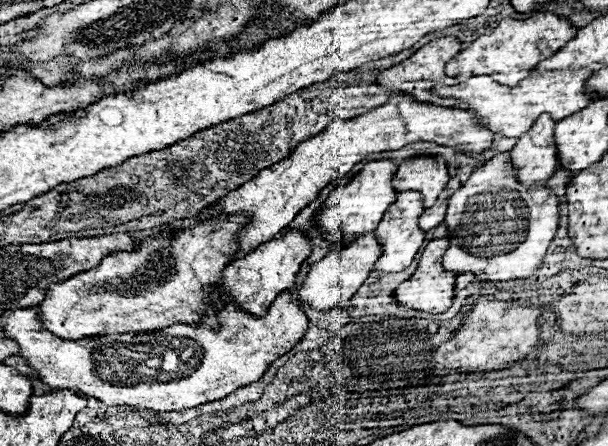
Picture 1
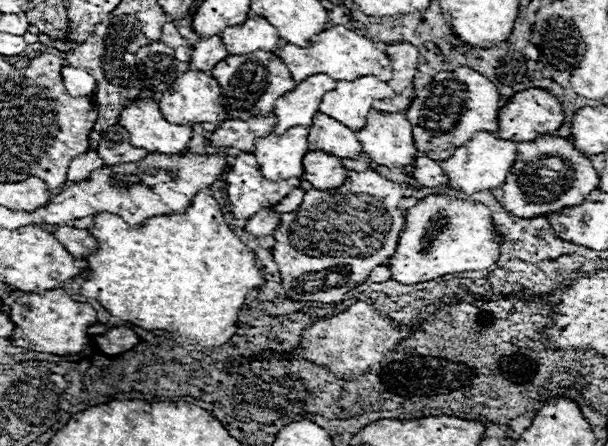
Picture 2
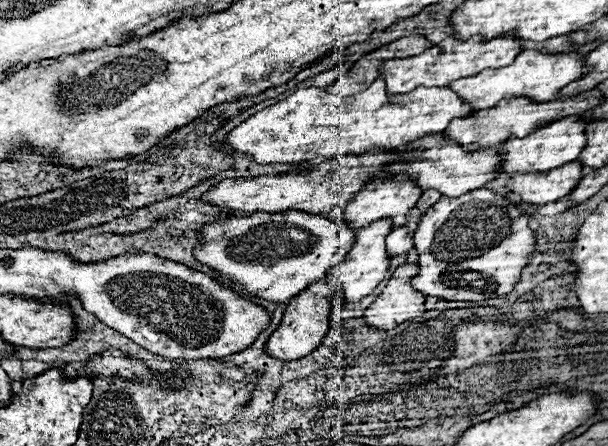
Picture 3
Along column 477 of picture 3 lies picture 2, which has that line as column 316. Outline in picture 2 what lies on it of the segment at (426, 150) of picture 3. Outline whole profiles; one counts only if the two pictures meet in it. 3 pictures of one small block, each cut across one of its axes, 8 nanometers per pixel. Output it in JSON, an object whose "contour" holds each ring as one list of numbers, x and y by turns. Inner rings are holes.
{"contour":[[312,150,304,156,302,166,304,166,302,180,308,180,316,190,332,190,344,184,346,178,344,166,334,156]]}

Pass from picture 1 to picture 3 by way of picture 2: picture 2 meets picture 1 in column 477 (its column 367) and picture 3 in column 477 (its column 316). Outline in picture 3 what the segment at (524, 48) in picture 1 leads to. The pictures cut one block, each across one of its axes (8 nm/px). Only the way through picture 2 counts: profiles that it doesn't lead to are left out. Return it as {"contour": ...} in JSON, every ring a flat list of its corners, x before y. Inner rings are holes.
{"contour":[[506,34,506,36,496,36,494,40,484,42,482,36,472,36,468,40,458,40,454,36,448,36,444,42,438,46,428,48,426,52,412,56,412,58,394,58,388,60,380,76,386,80,386,90,390,94,406,94,412,92,416,86,448,86,454,80,474,76,482,72,484,68,502,68,514,62,514,58,520,54,520,38,516,34]]}

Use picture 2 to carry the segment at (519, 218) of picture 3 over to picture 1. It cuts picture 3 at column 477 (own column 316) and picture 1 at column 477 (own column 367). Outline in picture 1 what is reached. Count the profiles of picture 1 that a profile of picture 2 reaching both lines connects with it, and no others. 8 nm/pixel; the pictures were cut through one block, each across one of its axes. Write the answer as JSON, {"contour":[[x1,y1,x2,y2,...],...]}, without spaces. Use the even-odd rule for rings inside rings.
{"contour":[[498,154,488,160,482,168,472,172,472,176,454,192,448,200,448,210,444,224,448,226,450,248,442,256,442,266,448,272,464,274,472,272,480,282,510,282,510,280,526,280,538,272,546,250,558,230,558,196,548,190,544,184,522,186,514,176,514,168,508,160,508,154]]}

